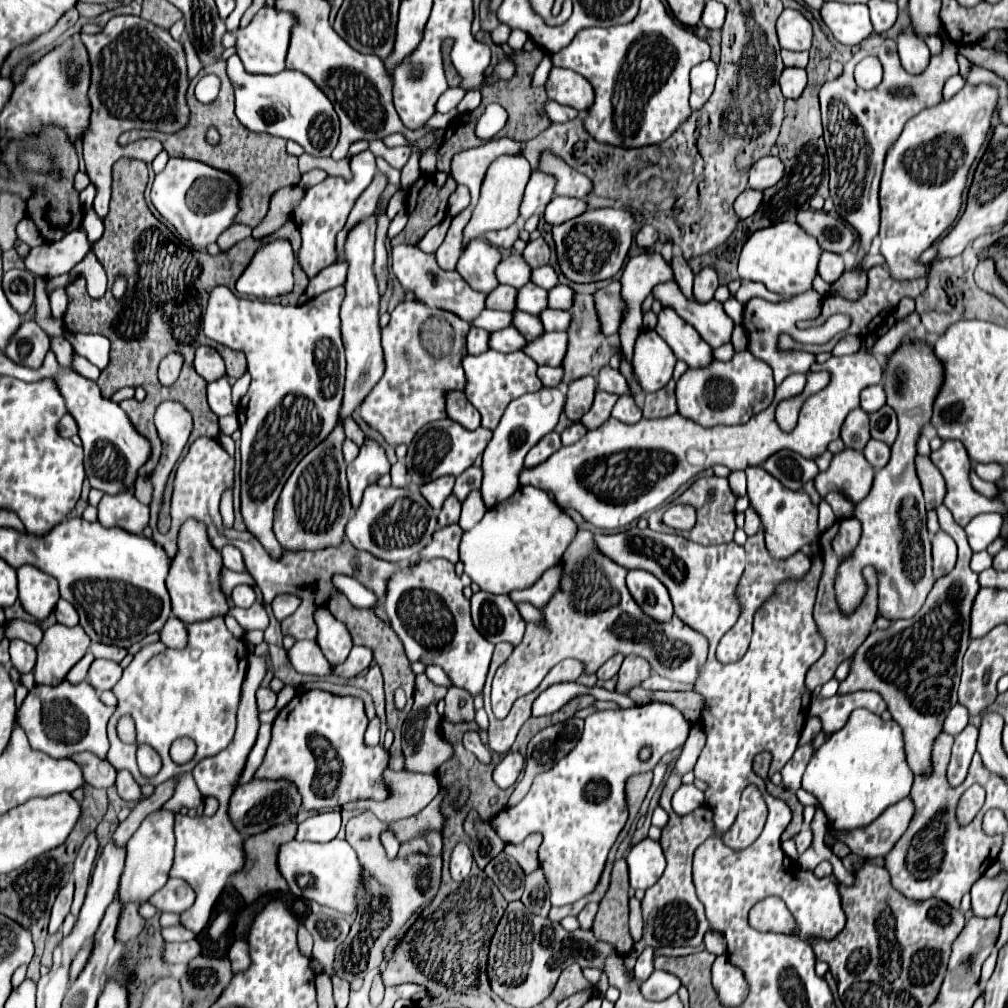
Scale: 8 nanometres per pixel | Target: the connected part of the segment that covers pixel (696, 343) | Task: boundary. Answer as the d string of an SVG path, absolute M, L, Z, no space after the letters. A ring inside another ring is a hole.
M662 308L658 314L656 332L668 342L674 356L688 364L688 368L708 368L714 362L714 350L702 340L692 324L676 316L670 308Z

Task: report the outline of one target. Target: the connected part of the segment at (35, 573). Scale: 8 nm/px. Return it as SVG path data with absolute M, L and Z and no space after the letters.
M32 564L18 568L18 590L24 610L36 620L44 620L60 598L56 578L40 568L34 568Z

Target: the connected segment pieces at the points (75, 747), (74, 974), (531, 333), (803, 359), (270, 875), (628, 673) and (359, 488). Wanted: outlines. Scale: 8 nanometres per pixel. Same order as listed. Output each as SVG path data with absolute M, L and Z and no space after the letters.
M64 680L58 686L42 686L36 684L28 696L24 698L16 724L26 732L30 746L42 750L54 758L68 758L80 752L92 752L98 758L106 758L108 752L108 738L106 738L106 724L112 716L115 707L104 706L88 682L70 684Z
M93 941L90 944L86 944L76 956L74 956L74 960L72 960L72 964L70 964L70 982L72 980L76 980L78 978L78 974L82 972L82 968L84 968L84 964L86 964L86 960L88 960L88 956L90 956L93 947Z
M516 310L514 312L514 326L522 332L522 336L528 342L532 342L532 340L536 340L536 338L540 338L544 334L544 326L542 326L540 316L532 316L528 312Z
M804 292L800 296L794 296L792 300L778 302L778 304L772 304L772 302L762 300L762 298L752 298L752 300L748 300L744 304L742 324L744 324L746 336L748 336L748 350L756 358L764 360L774 370L776 386L780 386L782 380L788 378L790 374L796 374L796 372L804 372L806 374L808 368L816 362L816 356L809 352L779 351L778 334L782 330L792 330L798 320L814 320L814 318L818 318L820 310L822 310L822 296L818 292Z
M292 822L292 824L280 824L276 828L270 828L268 832L262 832L262 834L256 834L256 836L246 838L244 848L248 852L250 884L248 884L248 868L244 868L244 872L238 872L238 876L232 876L232 884L234 884L234 888L242 894L242 898L248 904L252 904L256 898L260 898L264 894L270 894L270 892L290 892L290 886L284 880L284 876L280 874L276 860L278 860L280 846L286 844L286 842L290 842L290 840L294 840L296 838L296 830L298 830L298 824Z
M626 656L622 662L622 668L618 672L618 682L616 682L616 692L626 694L628 690L640 686L648 676L652 674L650 664L644 658L638 656Z
M368 440L360 448L358 458L348 464L348 484L350 484L350 502L352 508L356 510L362 500L362 492L370 486L376 484L382 474L390 472L390 464L386 460L384 448L378 446L376 442Z

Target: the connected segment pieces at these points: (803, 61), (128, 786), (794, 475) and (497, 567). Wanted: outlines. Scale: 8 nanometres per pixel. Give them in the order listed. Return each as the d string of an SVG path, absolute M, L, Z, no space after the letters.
M782 50L782 60L786 66L798 66L806 68L808 66L808 52L792 52L792 50Z
M128 770L118 772L116 778L116 788L118 788L118 796L126 802L138 802L141 799L141 787L135 782L132 774Z
M788 450L776 452L762 466L790 490L802 490L820 472L814 460L804 460L800 454Z
M522 486L508 500L490 508L472 530L464 532L460 560L464 562L464 572L480 590L508 594L530 588L548 568L560 564L576 532L576 522L544 490Z

